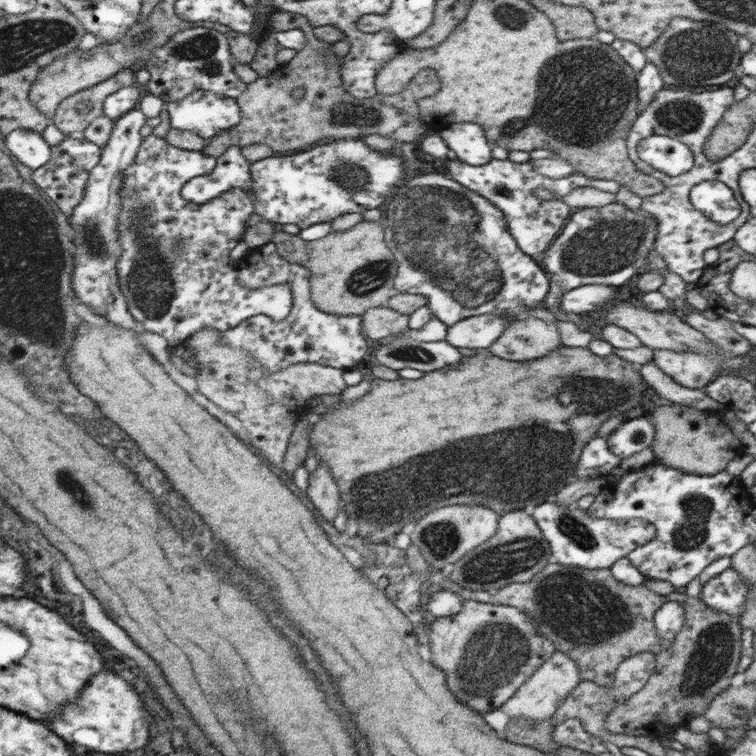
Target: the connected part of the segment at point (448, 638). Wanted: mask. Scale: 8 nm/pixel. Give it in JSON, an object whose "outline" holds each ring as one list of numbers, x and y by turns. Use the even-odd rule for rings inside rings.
{"outline":[[462,600,460,604,460,612,429,620,432,664,445,672,448,686,460,702,478,712,486,712,502,706,540,665,553,656,550,652,552,642,536,630,534,622,519,608,482,604,475,600]]}

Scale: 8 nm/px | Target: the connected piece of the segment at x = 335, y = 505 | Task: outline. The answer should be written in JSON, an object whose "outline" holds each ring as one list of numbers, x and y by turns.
{"outline":[[318,466,308,478,308,496,314,506,324,516,324,522,332,523,334,516,340,512,340,490,332,478,330,468]]}

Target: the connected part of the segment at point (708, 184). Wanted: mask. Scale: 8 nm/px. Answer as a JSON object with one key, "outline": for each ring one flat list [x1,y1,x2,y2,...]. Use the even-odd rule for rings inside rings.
{"outline":[[705,181,692,187,689,199,693,207,718,226,730,226,741,213,741,206,732,189,719,181]]}

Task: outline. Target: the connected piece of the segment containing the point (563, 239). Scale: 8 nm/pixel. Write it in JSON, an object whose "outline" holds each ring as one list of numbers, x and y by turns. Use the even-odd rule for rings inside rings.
{"outline":[[614,202,598,208,575,210,568,218,562,232,546,250,543,259,548,272,549,292,545,296,546,308,555,320,574,322,580,330,588,331,593,326,594,318,571,316,562,312,558,305,564,293,588,284,608,284,622,286,628,282,640,268,646,264,650,250,655,246,658,223,656,217,638,210,628,209,626,205]]}

